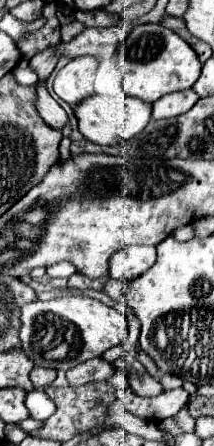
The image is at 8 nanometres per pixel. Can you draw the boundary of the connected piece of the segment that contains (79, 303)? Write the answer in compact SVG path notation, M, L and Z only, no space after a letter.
M68 295L50 301L34 301L22 307L20 341L26 357L38 367L68 371L78 363L100 357L106 349L120 345L128 335L128 323L122 313L98 299Z

